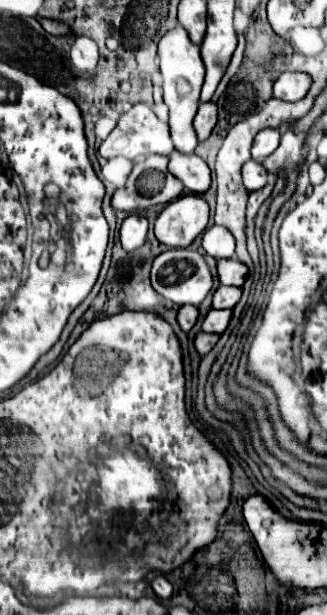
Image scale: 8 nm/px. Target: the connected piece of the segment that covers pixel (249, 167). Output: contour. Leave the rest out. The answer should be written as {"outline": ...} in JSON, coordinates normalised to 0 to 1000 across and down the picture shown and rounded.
{"outline":[[[780,260],[749,263],[737,286],[743,286],[743,302],[755,312],[780,312],[817,299],[817,276]]]}

